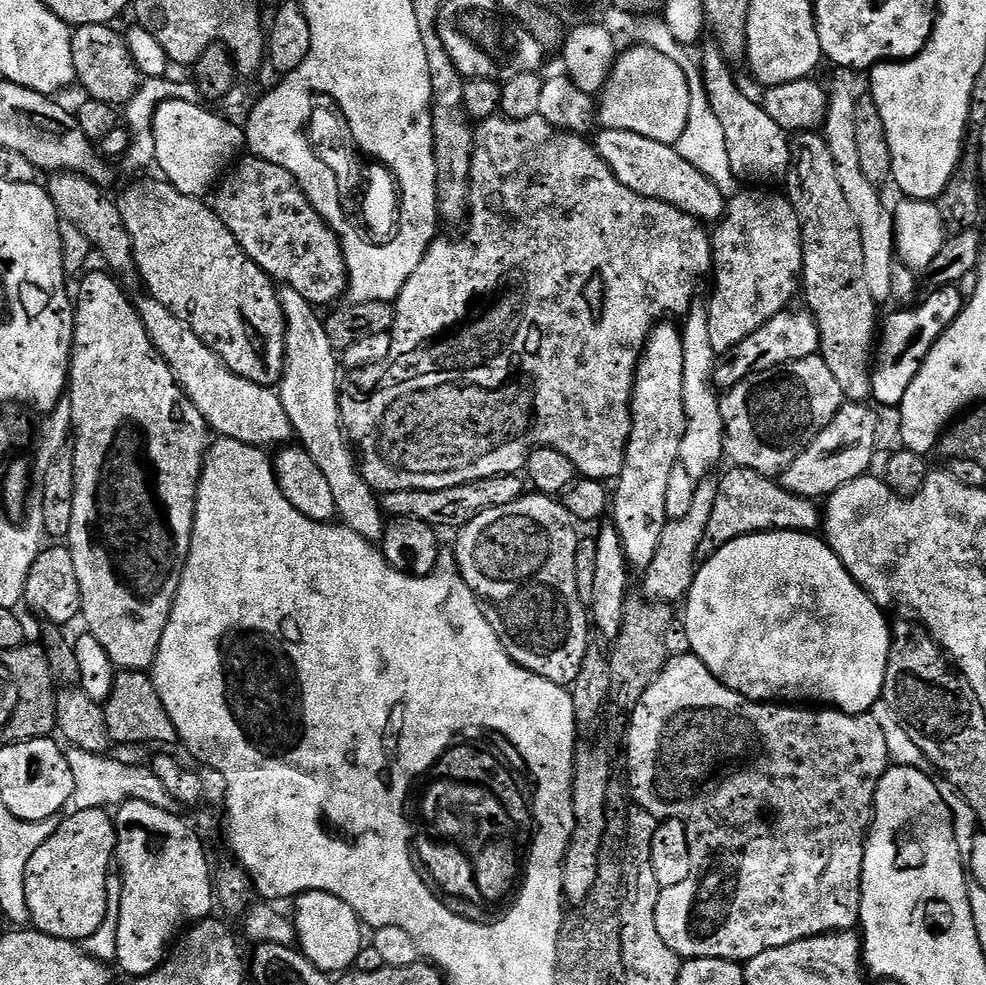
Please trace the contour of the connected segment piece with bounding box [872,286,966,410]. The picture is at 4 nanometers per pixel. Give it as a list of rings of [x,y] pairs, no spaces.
[[[953,286],[929,291],[929,296],[925,295],[915,306],[896,310],[900,312],[894,313],[885,324],[883,321],[882,339],[875,349],[872,365],[872,400],[875,403],[880,403],[884,408],[899,409],[902,398],[906,398],[906,390],[910,390],[910,382],[914,382],[925,355],[964,309],[966,296],[965,293],[960,293],[960,290],[959,287]]]

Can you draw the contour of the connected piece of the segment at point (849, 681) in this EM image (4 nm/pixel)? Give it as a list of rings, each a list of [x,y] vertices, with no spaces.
[[[754,532],[751,536],[743,536],[722,546],[722,550],[715,552],[709,560],[703,561],[697,567],[696,577],[682,607],[684,607],[682,623],[686,635],[690,637],[691,655],[698,657],[718,682],[742,694],[747,700],[815,702],[820,706],[831,706],[837,712],[849,712],[851,716],[871,713],[876,705],[881,703],[886,682],[888,655],[892,645],[890,620],[884,617],[887,616],[885,609],[879,608],[870,598],[870,594],[866,594],[866,590],[862,590],[862,586],[858,586],[858,582],[850,578],[838,554],[834,554],[827,539],[819,535],[811,532]]]

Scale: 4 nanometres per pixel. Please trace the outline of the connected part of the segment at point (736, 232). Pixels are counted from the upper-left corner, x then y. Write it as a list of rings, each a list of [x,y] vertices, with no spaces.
[[[752,186],[741,190],[727,201],[724,215],[715,225],[712,237],[712,297],[706,300],[710,324],[710,346],[717,352],[725,352],[742,338],[750,338],[758,326],[770,322],[774,314],[785,311],[792,299],[797,299],[804,270],[804,246],[800,243],[800,219],[787,195]]]

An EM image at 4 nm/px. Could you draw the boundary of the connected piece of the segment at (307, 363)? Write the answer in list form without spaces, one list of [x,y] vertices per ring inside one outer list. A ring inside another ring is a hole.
[[[281,287],[278,292],[280,311],[284,317],[284,375],[280,377],[278,391],[280,401],[286,410],[286,418],[290,418],[295,439],[302,445],[304,451],[314,458],[318,470],[326,477],[330,490],[334,493],[334,506],[336,515],[347,528],[359,534],[363,540],[380,542],[384,539],[386,527],[386,513],[378,499],[377,493],[364,481],[360,473],[357,457],[354,455],[353,445],[350,443],[344,426],[340,422],[340,398],[338,395],[338,383],[336,384],[336,364],[338,368],[338,356],[330,346],[330,338],[326,338],[324,320],[319,316],[317,309],[298,290]]]

